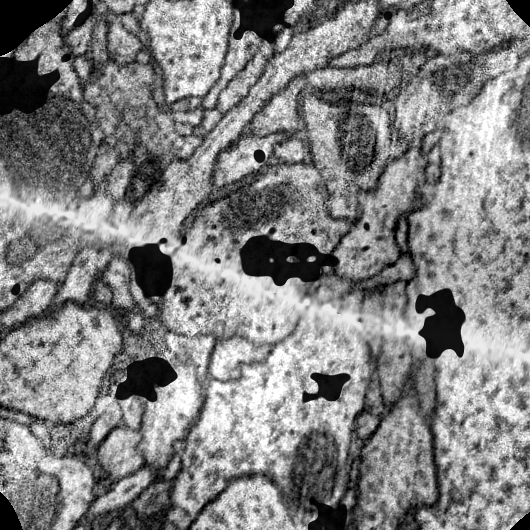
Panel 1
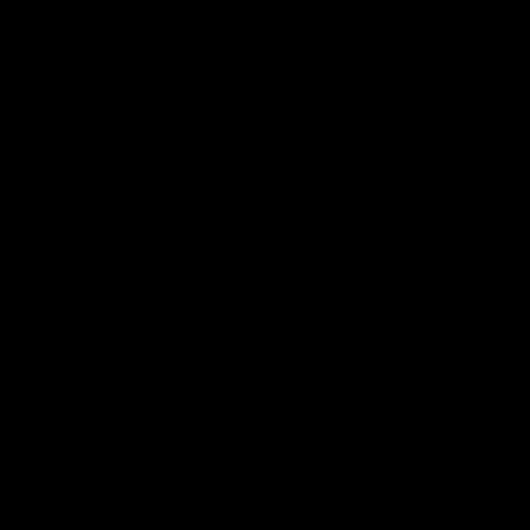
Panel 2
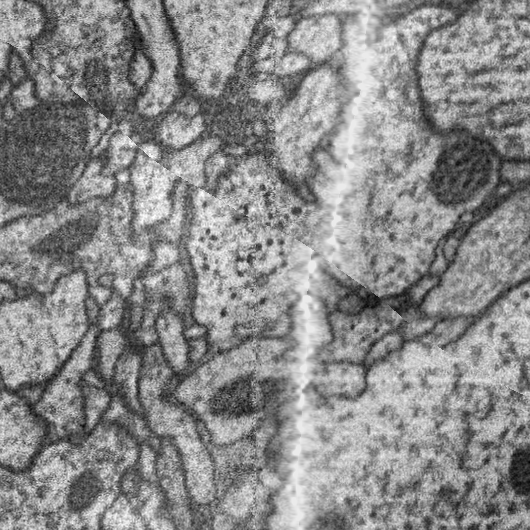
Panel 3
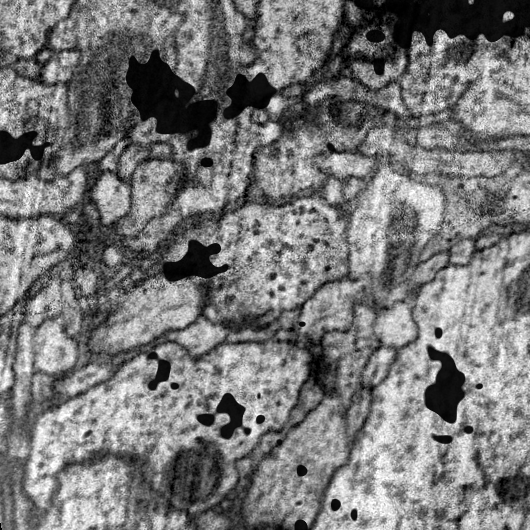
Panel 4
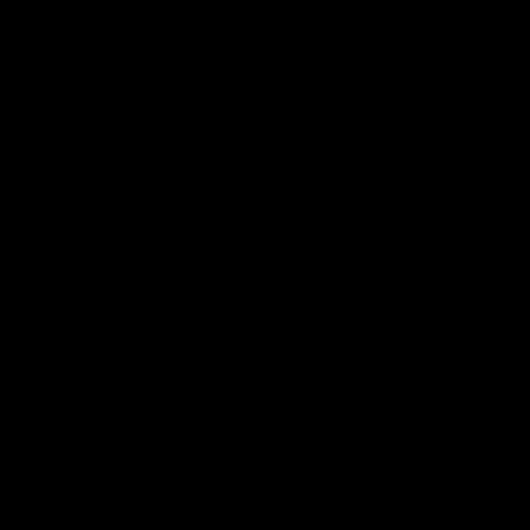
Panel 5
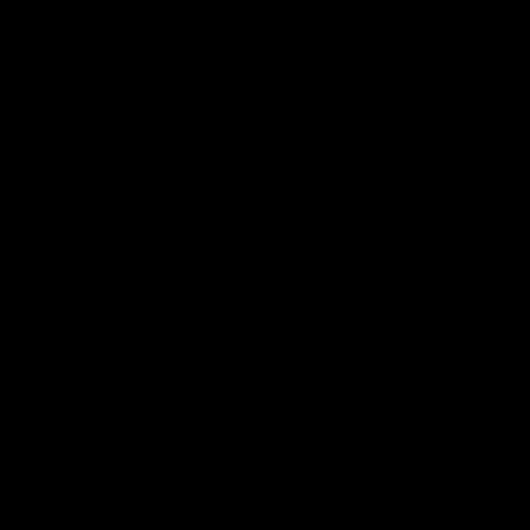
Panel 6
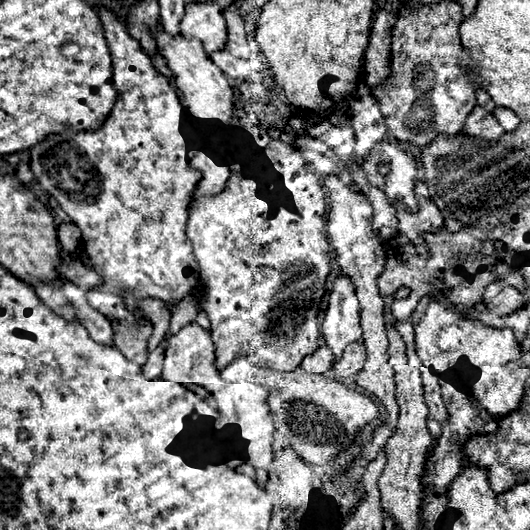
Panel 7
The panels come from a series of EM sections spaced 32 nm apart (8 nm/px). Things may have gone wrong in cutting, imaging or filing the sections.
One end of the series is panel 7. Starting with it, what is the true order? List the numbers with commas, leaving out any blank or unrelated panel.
7, 1, 3, 4

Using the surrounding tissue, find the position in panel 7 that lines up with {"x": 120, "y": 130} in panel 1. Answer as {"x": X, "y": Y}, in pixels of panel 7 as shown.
{"x": 440, "y": 243}

